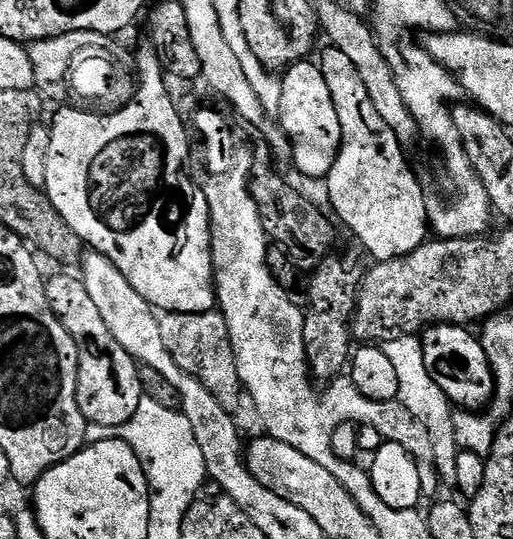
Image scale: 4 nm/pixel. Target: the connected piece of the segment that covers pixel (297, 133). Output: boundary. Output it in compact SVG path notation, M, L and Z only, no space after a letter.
M294 61L293 67L281 78L279 126L289 138L291 155L298 172L309 178L325 180L341 147L339 112L335 112L335 100L331 100L331 91L327 88L327 80L323 80L320 65L313 63L312 66L310 62Z

